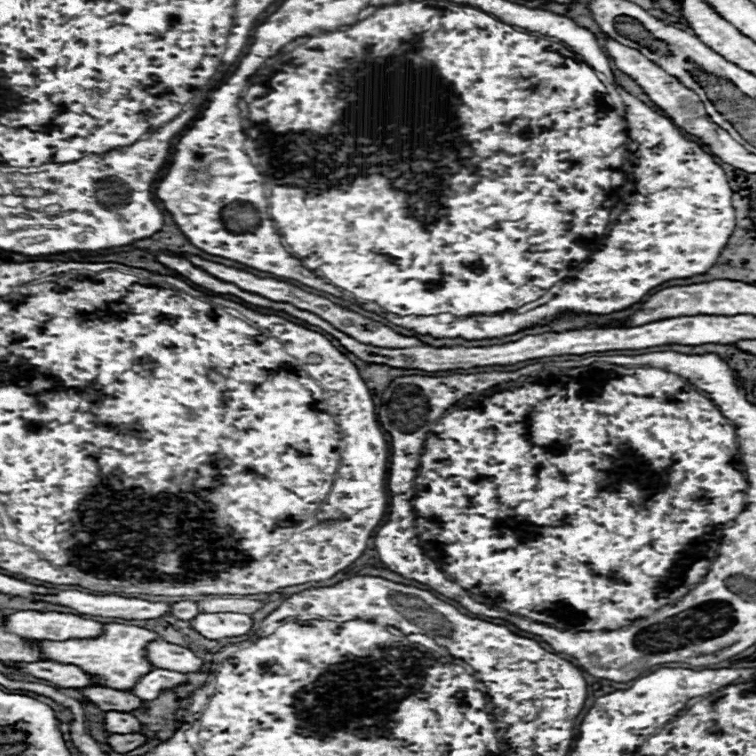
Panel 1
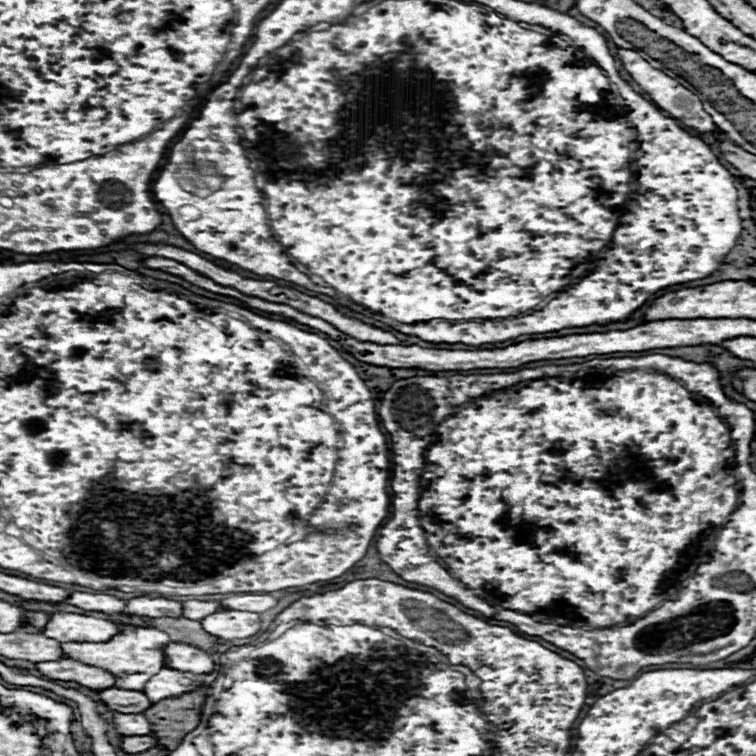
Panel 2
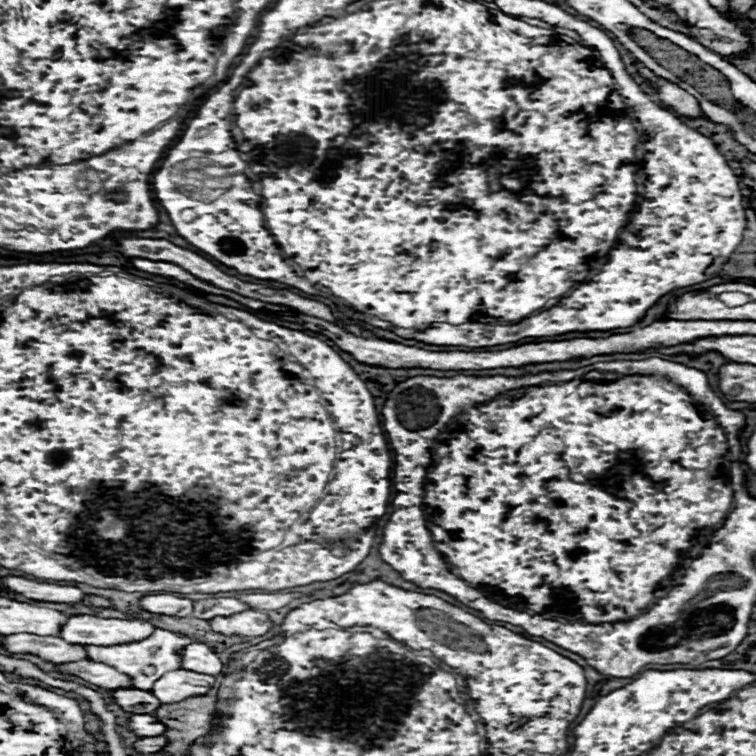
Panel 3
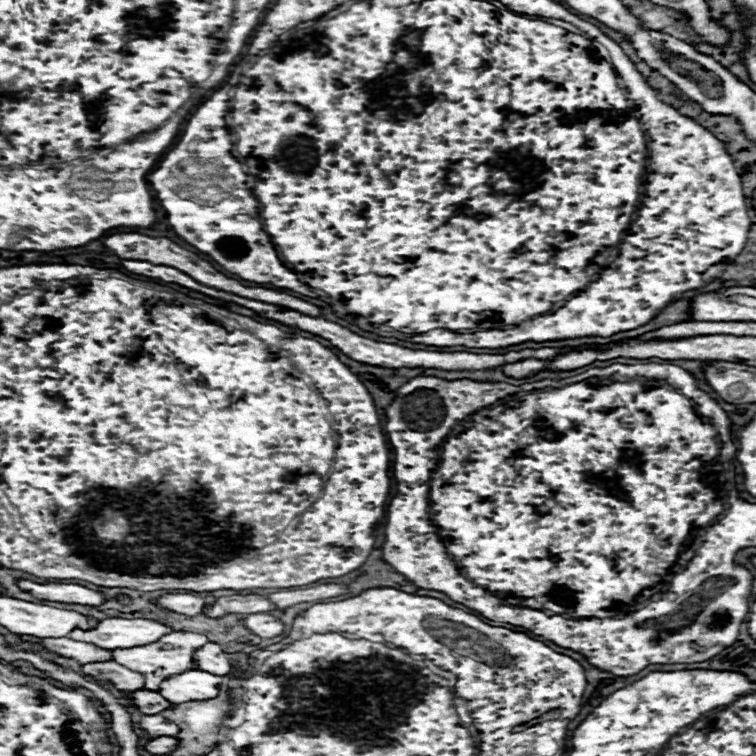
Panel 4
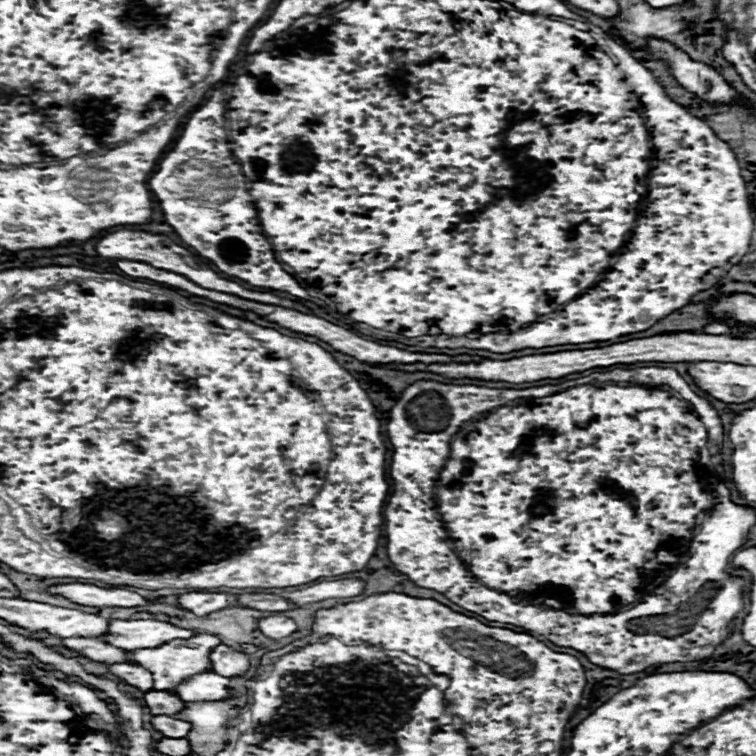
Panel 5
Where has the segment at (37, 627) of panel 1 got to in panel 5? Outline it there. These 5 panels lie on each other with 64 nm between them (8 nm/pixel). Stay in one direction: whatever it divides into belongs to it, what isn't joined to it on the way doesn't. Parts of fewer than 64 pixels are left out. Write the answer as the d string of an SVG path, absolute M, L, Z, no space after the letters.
M112 620L110 632L100 640L124 650L136 650L154 648L158 644L164 644L166 640L176 638L188 640L190 636L196 636L196 632L160 620Z

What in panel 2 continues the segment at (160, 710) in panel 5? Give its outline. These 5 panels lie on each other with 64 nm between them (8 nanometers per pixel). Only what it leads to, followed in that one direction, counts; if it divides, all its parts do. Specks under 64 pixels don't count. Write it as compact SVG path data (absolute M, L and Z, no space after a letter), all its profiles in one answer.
M106 688L96 692L98 698L108 704L110 710L116 712L146 712L150 708L150 700L140 690L122 690L122 688Z

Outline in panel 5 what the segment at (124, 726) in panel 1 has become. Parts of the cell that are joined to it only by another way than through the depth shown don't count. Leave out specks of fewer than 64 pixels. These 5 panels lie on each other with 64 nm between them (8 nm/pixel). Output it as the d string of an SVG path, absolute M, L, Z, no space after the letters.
M154 716L152 726L156 732L164 734L166 738L186 738L192 724L186 724L182 720L176 720L172 716Z

